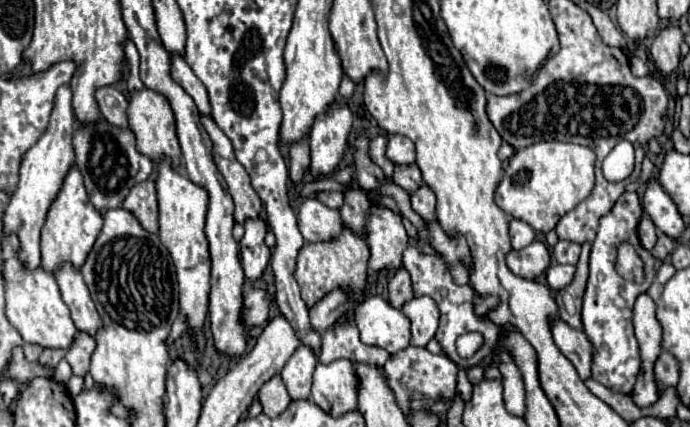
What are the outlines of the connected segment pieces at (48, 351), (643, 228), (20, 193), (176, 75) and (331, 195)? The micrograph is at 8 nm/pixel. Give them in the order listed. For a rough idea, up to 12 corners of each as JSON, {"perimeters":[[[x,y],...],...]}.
{"perimeters":[[[45,348],[39,356],[43,366],[57,366],[65,350]],[[647,214],[641,216],[637,232],[645,250],[657,242],[657,230]],[[71,88],[55,94],[47,130],[21,158],[3,232],[41,264],[41,222],[69,162]],[[171,54],[169,74],[193,98],[211,112],[207,90],[183,56]],[[317,192],[329,208],[341,208],[341,192]]]}

